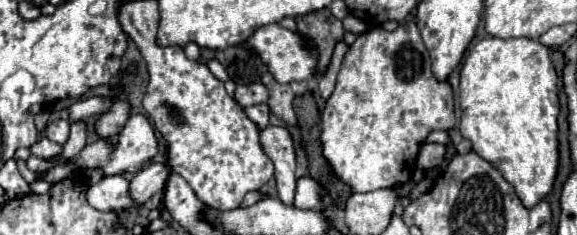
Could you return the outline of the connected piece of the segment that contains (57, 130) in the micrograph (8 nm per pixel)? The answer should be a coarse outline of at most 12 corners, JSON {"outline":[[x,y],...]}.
{"outline":[[68,120],[50,122],[46,138],[64,144],[70,134]]}

